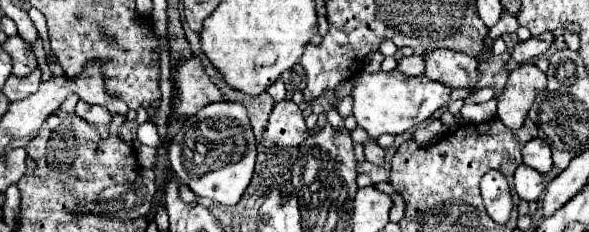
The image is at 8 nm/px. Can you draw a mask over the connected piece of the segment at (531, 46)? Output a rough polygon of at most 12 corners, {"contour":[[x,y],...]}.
{"contour":[[552,32],[516,44],[506,72],[538,58],[554,40]]}

